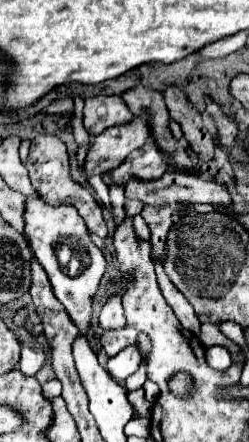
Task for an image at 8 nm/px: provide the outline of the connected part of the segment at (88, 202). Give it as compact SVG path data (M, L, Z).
M38 135L32 145L30 145L30 155L28 155L28 165L26 165L28 173L30 173L30 181L34 185L34 189L38 191L38 195L48 201L50 205L60 205L60 203L70 203L78 209L78 213L84 217L88 229L98 235L98 237L106 237L108 235L108 229L106 229L106 223L104 223L104 217L102 217L102 207L96 203L96 199L92 197L92 193L76 183L70 175L70 155L68 155L68 149L66 145L54 137L54 135Z

